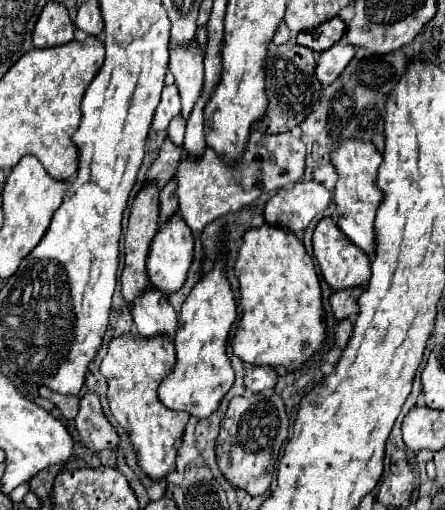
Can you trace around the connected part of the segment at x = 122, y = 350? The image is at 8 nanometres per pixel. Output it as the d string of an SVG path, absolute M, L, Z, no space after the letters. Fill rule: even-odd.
M121 335L111 341L109 351L101 363L101 373L107 379L107 401L115 421L127 431L129 441L137 455L137 465L151 481L161 481L177 469L177 441L183 439L183 431L189 421L189 413L171 411L161 405L157 397L157 385L173 371L175 347L167 337L133 337Z

